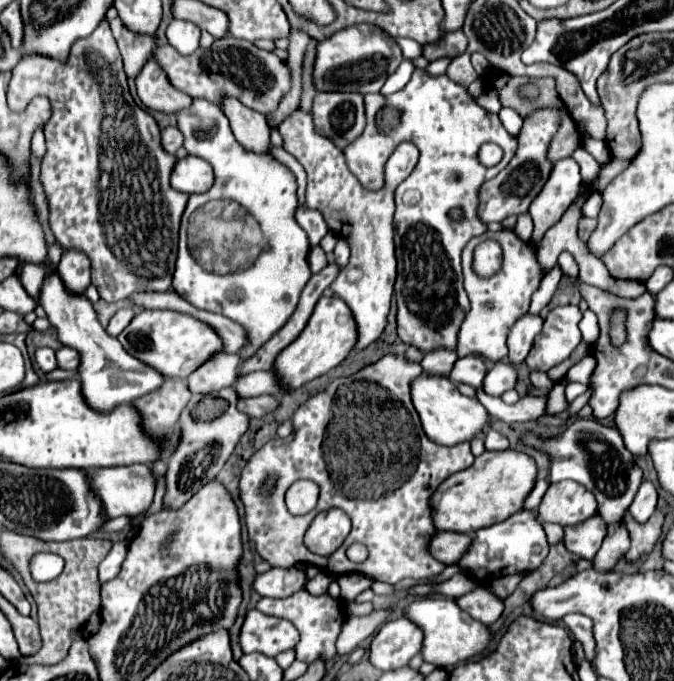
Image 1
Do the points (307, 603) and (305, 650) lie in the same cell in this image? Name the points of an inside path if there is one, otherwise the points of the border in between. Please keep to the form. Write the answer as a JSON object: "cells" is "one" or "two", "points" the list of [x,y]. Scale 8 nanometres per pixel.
{"cells":"one","points":[[308,630]]}

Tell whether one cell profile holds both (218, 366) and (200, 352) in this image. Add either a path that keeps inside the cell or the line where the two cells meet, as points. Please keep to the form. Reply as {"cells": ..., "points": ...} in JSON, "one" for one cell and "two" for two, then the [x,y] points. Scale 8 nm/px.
{"cells":"two","points":[[186,379],[196,369],[205,365],[212,357],[225,352]]}

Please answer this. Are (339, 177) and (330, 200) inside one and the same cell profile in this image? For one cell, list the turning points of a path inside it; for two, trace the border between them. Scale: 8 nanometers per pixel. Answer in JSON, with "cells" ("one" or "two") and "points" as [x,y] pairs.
{"cells":"one","points":[[329,199]]}

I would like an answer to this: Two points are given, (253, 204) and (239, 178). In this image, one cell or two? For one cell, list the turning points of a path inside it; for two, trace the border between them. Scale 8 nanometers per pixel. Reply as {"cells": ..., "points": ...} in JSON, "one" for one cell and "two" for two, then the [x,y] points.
{"cells":"one","points":[[252,188]]}

